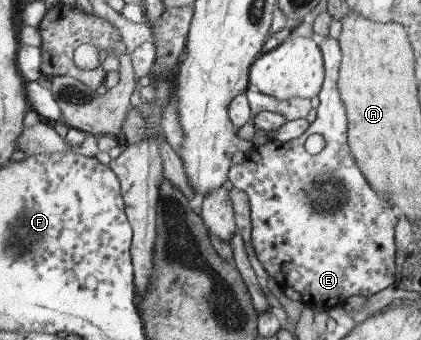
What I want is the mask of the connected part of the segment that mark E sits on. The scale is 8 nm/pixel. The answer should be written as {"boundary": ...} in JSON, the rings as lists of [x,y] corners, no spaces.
{"boundary":[[[323,36],[318,45],[324,61],[324,82],[319,90],[320,106],[317,117],[308,127],[308,133],[317,133],[325,139],[324,150],[317,155],[309,154],[303,147],[308,133],[297,139],[280,144],[269,140],[265,145],[251,150],[243,163],[231,166],[228,179],[235,189],[248,195],[250,205],[250,243],[265,271],[279,287],[291,287],[301,295],[301,301],[309,308],[332,308],[343,305],[350,297],[369,298],[374,293],[396,284],[395,228],[398,212],[391,201],[381,197],[365,179],[352,156],[348,144],[348,127],[345,109],[338,92],[338,71],[341,61],[339,42],[332,36]]]}

